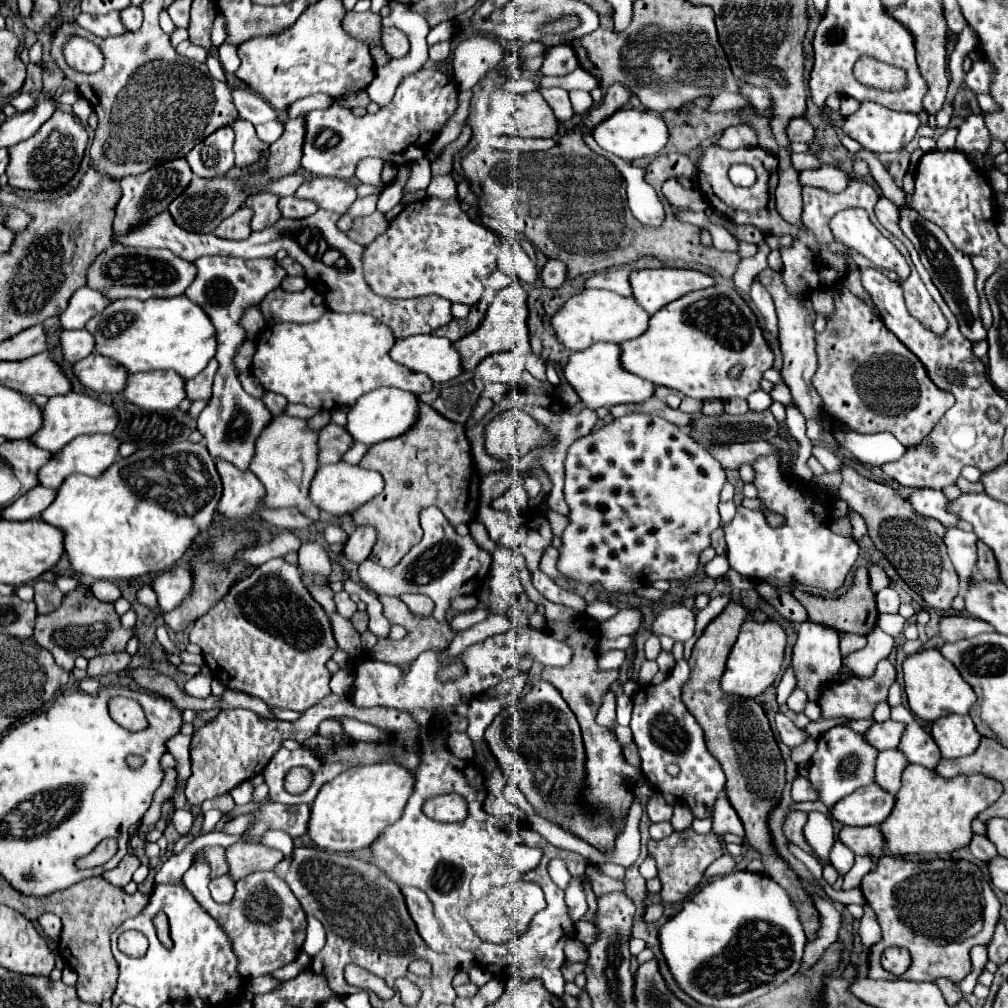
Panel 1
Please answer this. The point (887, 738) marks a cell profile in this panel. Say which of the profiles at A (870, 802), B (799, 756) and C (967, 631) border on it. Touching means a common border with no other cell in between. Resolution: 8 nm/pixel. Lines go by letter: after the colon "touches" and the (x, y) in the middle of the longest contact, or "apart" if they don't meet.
A: apart
B: apart
C: apart

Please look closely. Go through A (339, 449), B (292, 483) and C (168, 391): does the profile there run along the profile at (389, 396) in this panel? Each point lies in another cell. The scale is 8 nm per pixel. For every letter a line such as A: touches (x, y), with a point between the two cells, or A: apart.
A: touches (350, 434)
B: apart
C: apart

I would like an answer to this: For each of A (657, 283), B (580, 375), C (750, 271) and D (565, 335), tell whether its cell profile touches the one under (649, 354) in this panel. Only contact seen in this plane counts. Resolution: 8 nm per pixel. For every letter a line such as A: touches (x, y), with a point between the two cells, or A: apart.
A: touches (682, 296)
B: touches (632, 372)
C: touches (734, 285)
D: touches (640, 335)

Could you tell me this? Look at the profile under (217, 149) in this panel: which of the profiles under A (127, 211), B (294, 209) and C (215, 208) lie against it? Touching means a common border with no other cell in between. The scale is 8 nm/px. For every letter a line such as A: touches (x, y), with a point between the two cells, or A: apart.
A: touches (189, 166)
B: apart
C: touches (209, 178)

